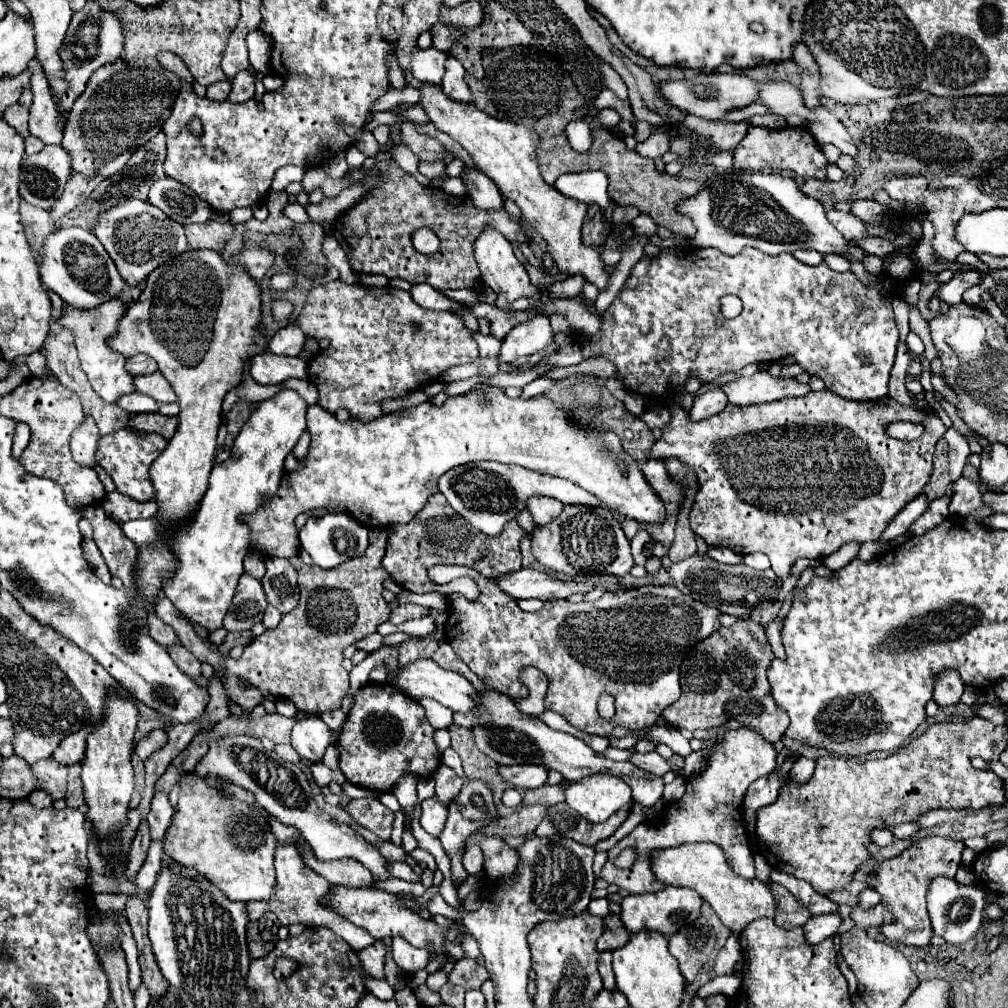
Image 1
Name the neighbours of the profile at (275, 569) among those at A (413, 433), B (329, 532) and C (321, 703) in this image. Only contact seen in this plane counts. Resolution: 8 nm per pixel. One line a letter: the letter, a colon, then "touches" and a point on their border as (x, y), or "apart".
A: touches (277, 557)
B: apart
C: touches (298, 586)

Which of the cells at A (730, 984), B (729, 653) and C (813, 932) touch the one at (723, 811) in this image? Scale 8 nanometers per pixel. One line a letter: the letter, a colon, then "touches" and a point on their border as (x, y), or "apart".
A: apart
B: touches (757, 733)
C: apart

